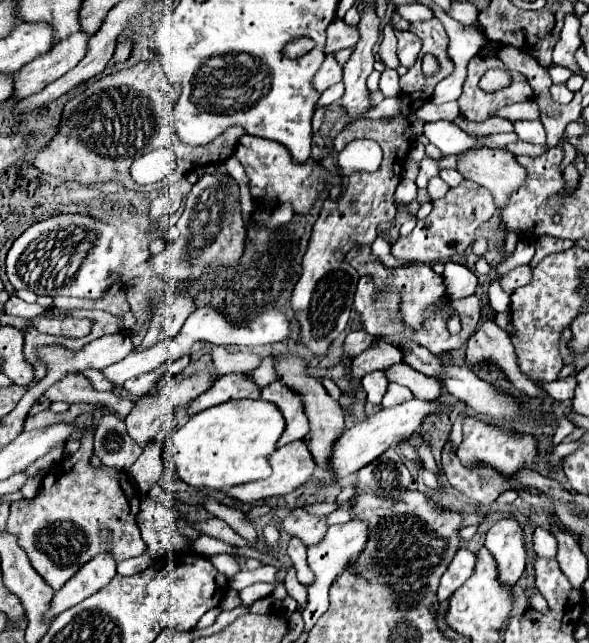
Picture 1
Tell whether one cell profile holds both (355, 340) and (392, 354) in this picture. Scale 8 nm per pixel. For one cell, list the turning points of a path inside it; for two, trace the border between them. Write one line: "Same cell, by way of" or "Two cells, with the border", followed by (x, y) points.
Two cells, with the border (351, 358), (367, 351), (379, 340)

